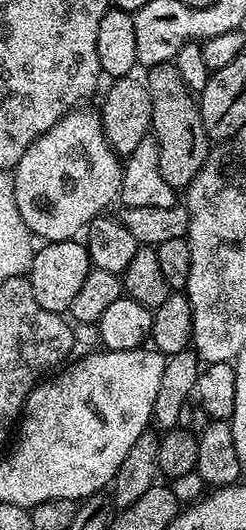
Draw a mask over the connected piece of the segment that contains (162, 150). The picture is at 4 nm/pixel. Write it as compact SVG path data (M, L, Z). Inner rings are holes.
M172 61L149 68L143 81L151 92L151 134L159 148L159 172L163 172L163 180L167 180L173 190L184 191L195 180L199 168L203 168L211 149L211 139L203 128L198 99L189 91L187 84L183 84L179 68Z

